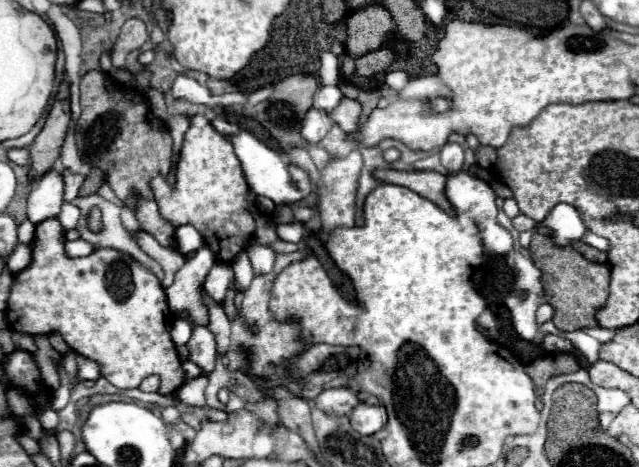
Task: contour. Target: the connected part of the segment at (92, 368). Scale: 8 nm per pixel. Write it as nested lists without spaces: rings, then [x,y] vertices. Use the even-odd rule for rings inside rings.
[[[78,356],[78,376],[82,380],[98,380],[100,378],[100,368],[94,360]]]

